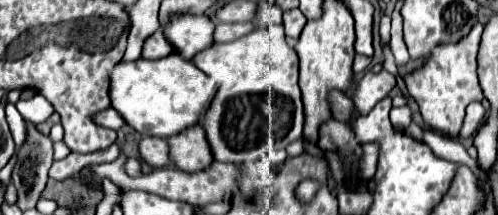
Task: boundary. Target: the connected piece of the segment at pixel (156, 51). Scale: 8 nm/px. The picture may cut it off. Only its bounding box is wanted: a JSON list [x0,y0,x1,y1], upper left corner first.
[143,31,173,59]

